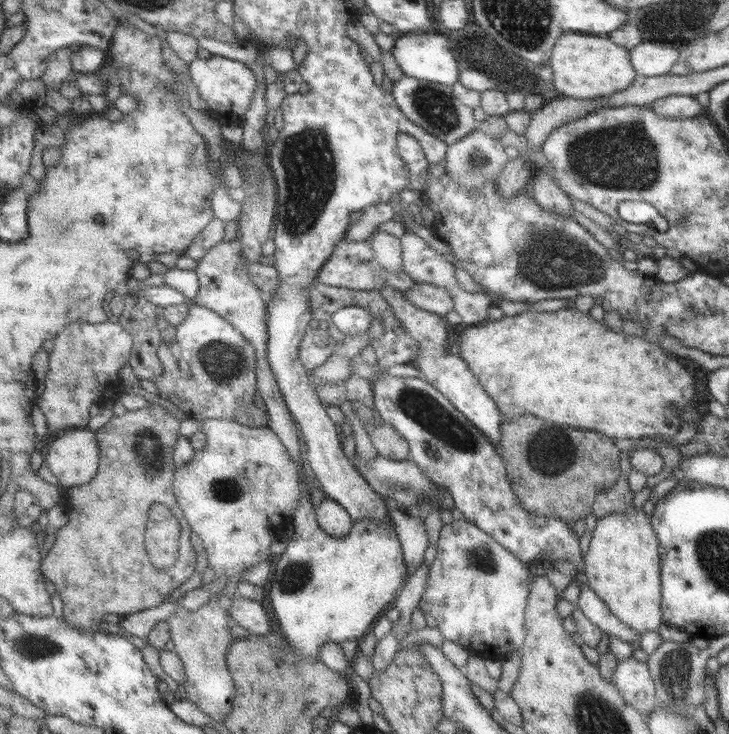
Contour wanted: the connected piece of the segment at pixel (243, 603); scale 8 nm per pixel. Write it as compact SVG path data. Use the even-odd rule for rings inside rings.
M239 594L232 600L229 612L234 618L234 622L246 628L250 633L267 635L272 632L272 622L266 606L262 604L262 599L256 601L250 598L243 598Z

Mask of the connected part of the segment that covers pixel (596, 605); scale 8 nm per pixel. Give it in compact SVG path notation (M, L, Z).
M588 585L581 587L576 605L588 617L590 622L599 626L606 634L617 636L628 643L639 640L642 636L635 630L631 630L629 626L626 626L617 616L612 614L606 603Z

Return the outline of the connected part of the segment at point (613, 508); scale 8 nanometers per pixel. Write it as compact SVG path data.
M621 475L614 486L598 494L593 504L593 513L598 518L604 518L613 512L622 512L632 504L634 495L628 477Z

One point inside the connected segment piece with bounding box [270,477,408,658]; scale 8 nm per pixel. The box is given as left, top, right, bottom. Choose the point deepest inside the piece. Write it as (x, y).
(325, 589)

